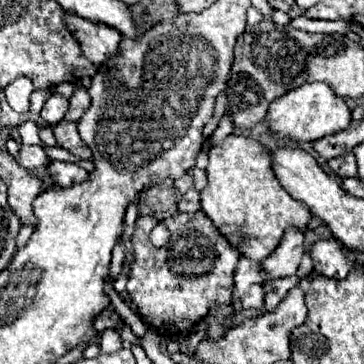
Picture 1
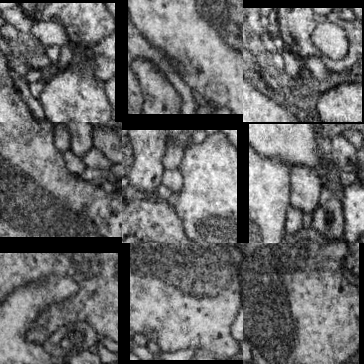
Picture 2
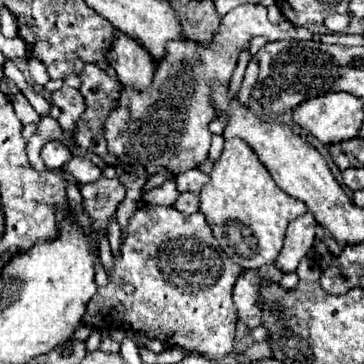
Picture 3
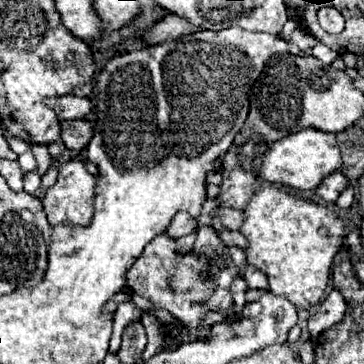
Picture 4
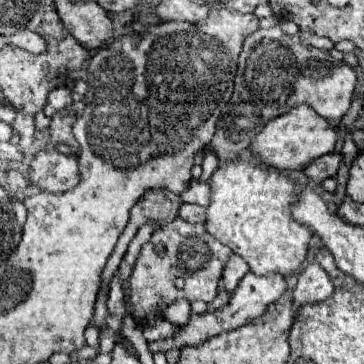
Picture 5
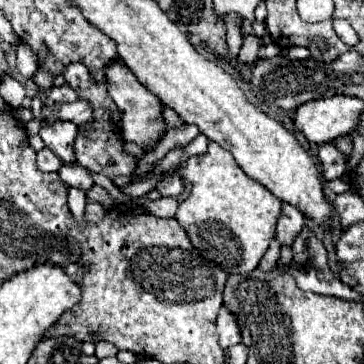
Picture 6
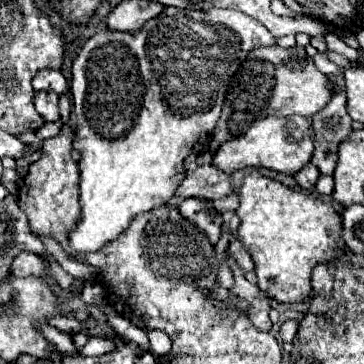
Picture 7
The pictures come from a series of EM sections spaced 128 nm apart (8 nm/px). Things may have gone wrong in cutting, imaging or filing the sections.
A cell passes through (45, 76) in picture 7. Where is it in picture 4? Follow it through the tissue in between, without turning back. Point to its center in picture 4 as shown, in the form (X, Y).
(69, 107)

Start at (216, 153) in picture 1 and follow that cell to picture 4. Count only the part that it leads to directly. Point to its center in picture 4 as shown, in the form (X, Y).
(295, 242)

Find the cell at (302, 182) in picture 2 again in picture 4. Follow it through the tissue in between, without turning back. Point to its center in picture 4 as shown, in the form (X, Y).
(264, 322)

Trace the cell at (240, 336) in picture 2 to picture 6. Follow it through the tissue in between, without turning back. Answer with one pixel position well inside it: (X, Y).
(230, 335)

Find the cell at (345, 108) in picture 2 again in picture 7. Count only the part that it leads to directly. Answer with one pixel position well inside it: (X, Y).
(285, 145)

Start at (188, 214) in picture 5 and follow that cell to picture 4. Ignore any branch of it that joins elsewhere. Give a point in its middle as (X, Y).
(230, 239)

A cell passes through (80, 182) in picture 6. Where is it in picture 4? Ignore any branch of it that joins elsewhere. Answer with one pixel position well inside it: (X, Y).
(71, 201)

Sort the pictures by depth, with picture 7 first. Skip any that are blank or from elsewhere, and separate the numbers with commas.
7, 4, 5, 1, 3, 6, 2

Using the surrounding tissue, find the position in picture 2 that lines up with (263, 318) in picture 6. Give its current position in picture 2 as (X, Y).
(269, 307)

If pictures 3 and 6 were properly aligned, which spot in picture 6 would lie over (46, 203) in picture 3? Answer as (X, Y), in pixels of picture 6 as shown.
(34, 211)

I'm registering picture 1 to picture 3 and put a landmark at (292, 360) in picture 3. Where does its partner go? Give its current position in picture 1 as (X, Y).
(295, 351)

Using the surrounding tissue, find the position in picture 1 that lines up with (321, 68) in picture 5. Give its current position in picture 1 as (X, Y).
(316, 49)

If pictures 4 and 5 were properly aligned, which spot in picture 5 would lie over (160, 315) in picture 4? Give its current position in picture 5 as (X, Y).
(140, 296)

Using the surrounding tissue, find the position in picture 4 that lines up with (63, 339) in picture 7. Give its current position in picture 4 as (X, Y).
(84, 359)

